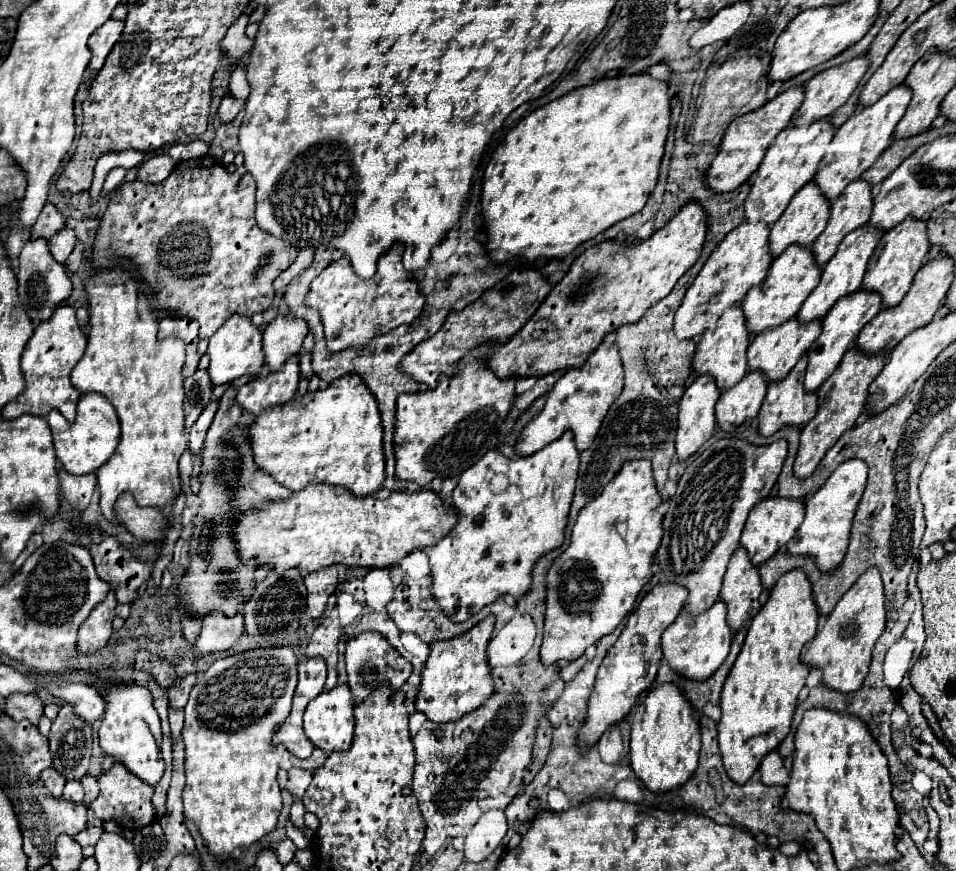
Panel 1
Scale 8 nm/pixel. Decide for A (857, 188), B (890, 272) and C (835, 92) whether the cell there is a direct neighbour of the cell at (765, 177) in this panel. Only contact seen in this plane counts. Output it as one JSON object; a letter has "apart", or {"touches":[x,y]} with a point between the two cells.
{"A":"apart","B":"apart","C":{"touches":[810,122]}}

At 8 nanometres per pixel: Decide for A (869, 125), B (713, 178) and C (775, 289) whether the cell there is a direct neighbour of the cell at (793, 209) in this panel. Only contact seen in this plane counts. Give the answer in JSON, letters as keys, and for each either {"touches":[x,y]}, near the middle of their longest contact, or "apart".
{"A":{"touches":[822,190]},"B":"apart","C":{"touches":[792,244]}}

